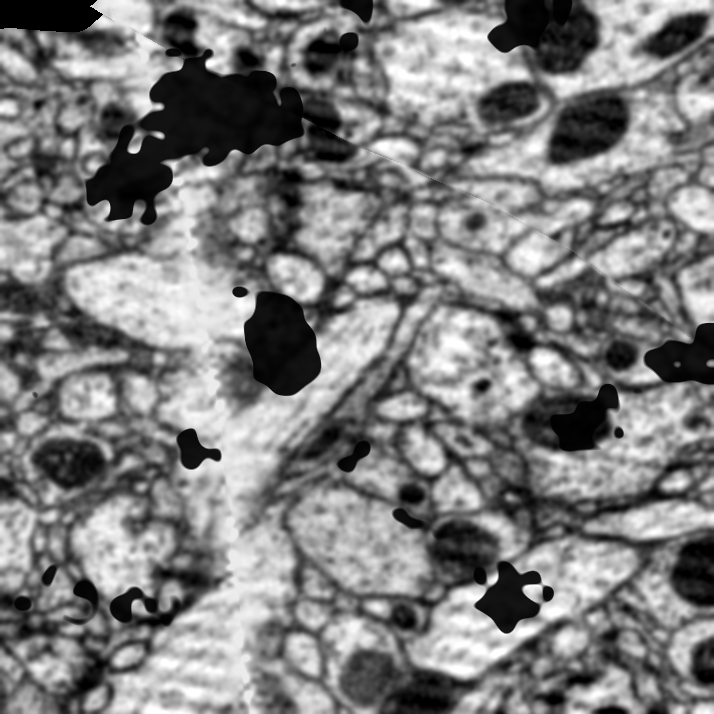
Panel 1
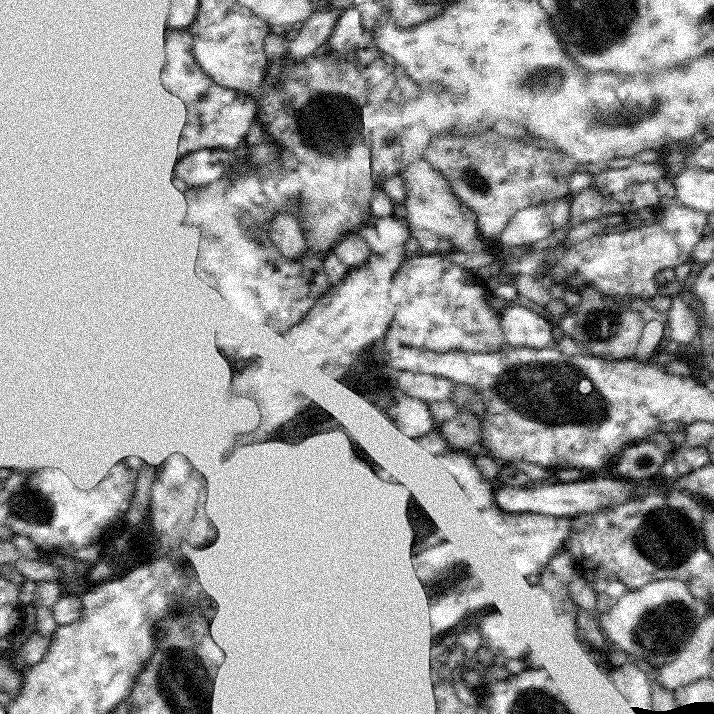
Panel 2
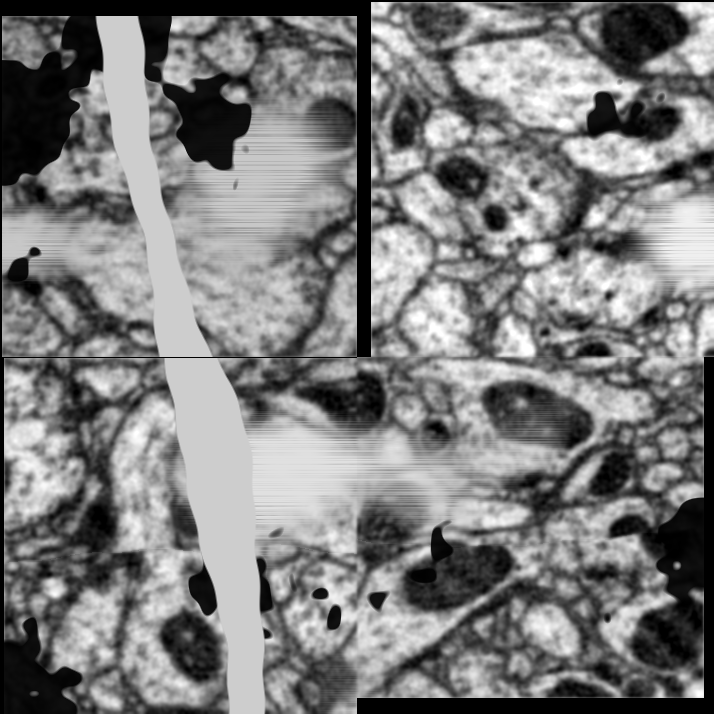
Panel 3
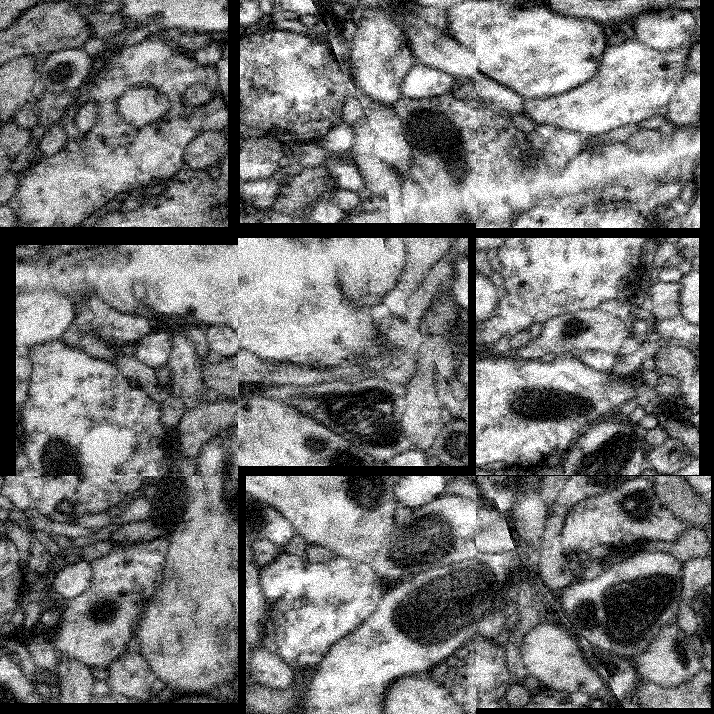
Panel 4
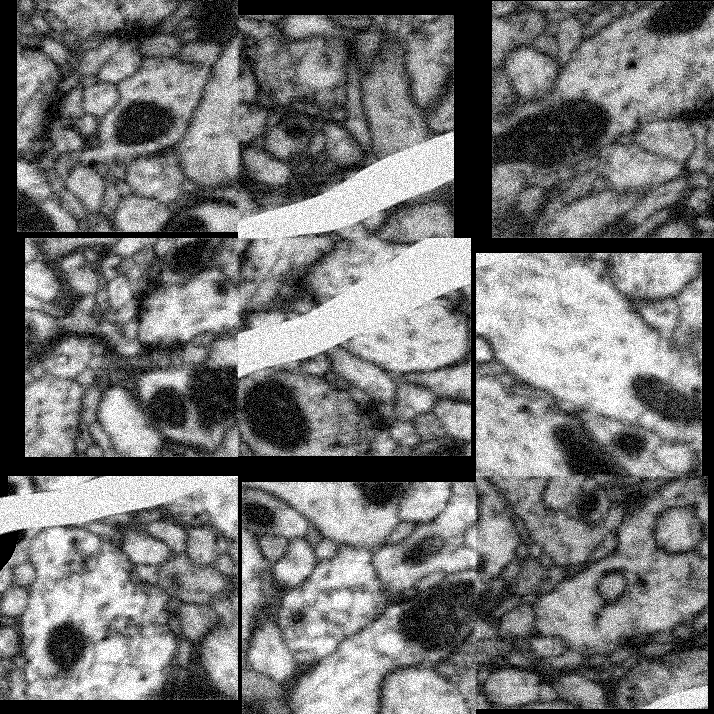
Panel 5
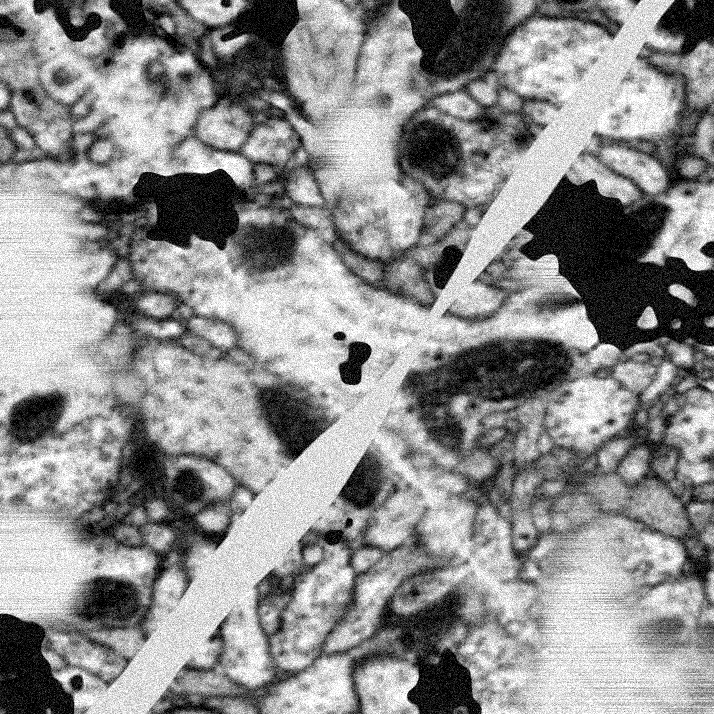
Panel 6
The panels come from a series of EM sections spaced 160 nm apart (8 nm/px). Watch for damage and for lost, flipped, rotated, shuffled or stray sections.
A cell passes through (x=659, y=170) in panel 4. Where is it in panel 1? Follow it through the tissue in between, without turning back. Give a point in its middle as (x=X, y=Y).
(x=698, y=207)

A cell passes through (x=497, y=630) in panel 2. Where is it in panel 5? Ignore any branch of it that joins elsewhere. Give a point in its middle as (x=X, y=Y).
(x=136, y=441)

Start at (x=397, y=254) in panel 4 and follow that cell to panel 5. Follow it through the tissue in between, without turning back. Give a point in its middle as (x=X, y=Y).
(x=664, y=315)

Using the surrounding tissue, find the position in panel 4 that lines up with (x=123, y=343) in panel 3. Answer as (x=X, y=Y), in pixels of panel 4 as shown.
(x=195, y=342)

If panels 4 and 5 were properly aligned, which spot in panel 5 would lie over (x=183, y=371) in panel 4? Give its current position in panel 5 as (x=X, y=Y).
(x=196, y=579)

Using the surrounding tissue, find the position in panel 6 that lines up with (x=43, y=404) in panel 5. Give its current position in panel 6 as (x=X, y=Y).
(x=490, y=678)

